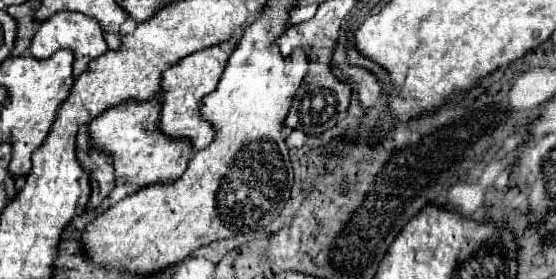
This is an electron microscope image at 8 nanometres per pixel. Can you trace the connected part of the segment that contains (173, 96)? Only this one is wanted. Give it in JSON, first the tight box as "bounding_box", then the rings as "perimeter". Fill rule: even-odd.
{"bounding_box":[160,47,228,149],"perimeter":[[[210,47],[204,51],[198,51],[196,55],[188,55],[180,59],[180,63],[174,63],[168,71],[164,71],[164,83],[162,83],[162,115],[160,115],[160,127],[170,137],[184,137],[192,139],[194,149],[208,147],[214,137],[216,129],[202,117],[200,103],[202,99],[212,93],[218,85],[218,79],[228,63],[228,51],[222,47]]]}

